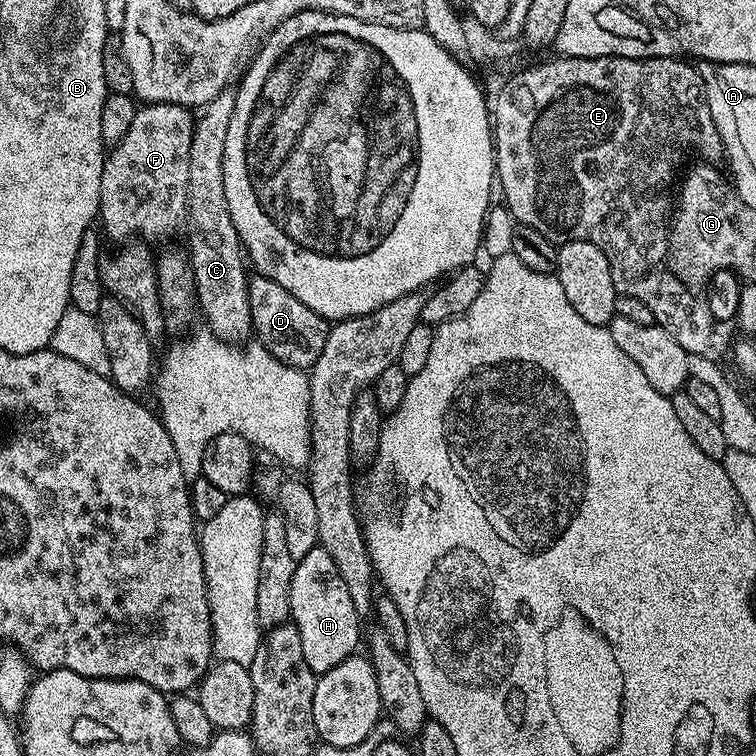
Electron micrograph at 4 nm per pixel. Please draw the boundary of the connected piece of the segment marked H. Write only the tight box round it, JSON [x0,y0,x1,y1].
[290,547,362,674]

